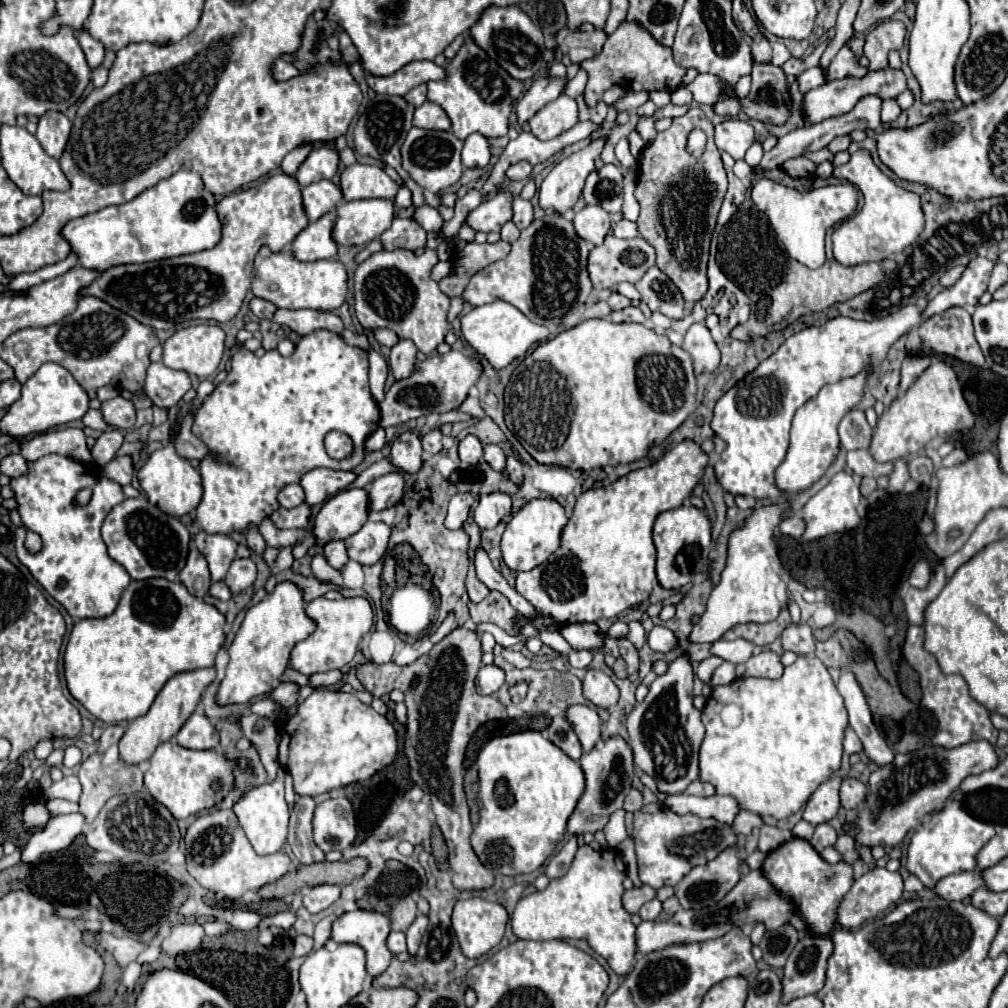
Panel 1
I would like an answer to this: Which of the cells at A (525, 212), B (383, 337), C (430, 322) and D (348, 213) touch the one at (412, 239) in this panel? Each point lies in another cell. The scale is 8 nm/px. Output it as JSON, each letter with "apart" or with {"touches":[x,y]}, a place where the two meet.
{"A":"apart","B":"apart","C":{"touches":[396,249]},"D":{"touches":[388,227]}}

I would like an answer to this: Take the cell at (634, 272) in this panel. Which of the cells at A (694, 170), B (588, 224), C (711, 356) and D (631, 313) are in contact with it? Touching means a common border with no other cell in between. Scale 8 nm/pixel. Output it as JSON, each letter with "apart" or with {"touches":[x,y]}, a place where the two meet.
{"A":{"touches":[652,246]},"B":{"touches":[602,241]},"C":"apart","D":"apart"}

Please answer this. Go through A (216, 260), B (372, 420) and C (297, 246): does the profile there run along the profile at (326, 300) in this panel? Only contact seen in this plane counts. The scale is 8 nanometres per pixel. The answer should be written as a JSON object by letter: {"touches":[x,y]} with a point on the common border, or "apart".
{"A":{"touches":[256,255]},"B":"apart","C":{"touches":[311,260]}}

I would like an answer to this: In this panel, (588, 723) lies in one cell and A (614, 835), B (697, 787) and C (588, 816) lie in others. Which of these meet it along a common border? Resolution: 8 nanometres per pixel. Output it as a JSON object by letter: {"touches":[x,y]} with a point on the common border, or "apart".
{"A":"apart","B":"apart","C":{"touches":[593,746]}}

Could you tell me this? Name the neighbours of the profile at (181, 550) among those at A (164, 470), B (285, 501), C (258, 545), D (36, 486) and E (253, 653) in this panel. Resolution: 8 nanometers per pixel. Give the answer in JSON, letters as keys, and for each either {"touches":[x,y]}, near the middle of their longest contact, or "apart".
{"A":{"touches":[160,508]},"B":"apart","C":"apart","D":{"touches":[106,545]},"E":"apart"}

